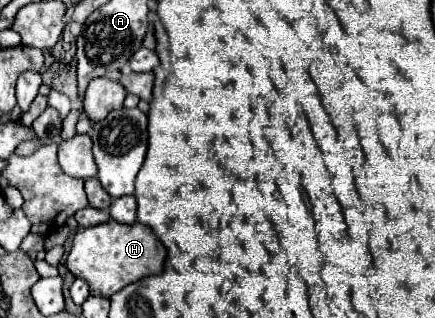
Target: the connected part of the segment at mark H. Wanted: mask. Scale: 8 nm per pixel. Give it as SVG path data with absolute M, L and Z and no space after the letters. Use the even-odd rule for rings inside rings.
M134 195L112 199L110 217L104 225L92 225L86 229L78 229L74 233L74 245L66 259L66 267L74 277L86 279L92 295L112 297L122 287L150 275L158 275L166 261L166 249L154 235L154 231L136 221L136 199ZM128 223L128 225L124 225ZM132 223L132 225L130 225Z

